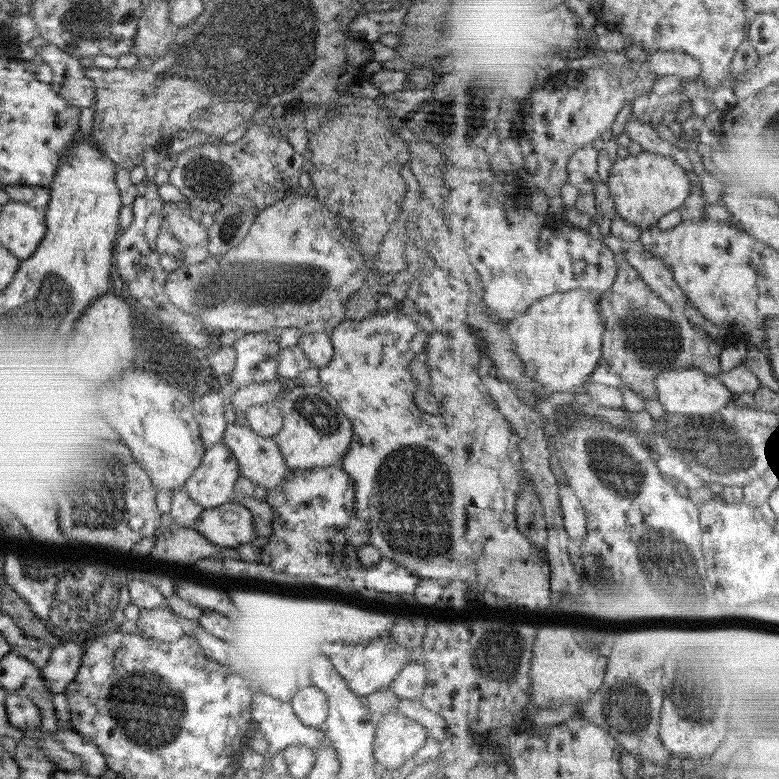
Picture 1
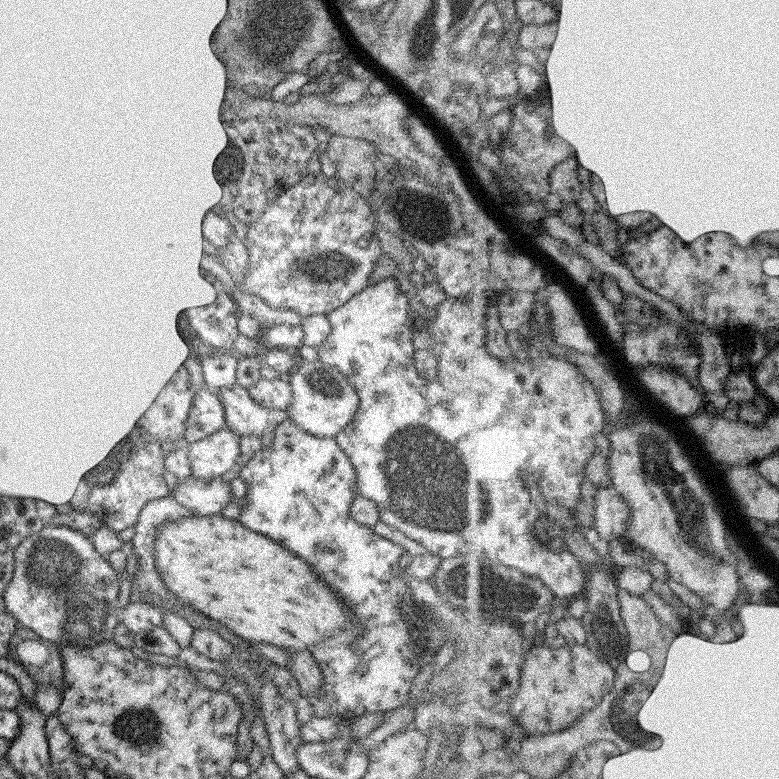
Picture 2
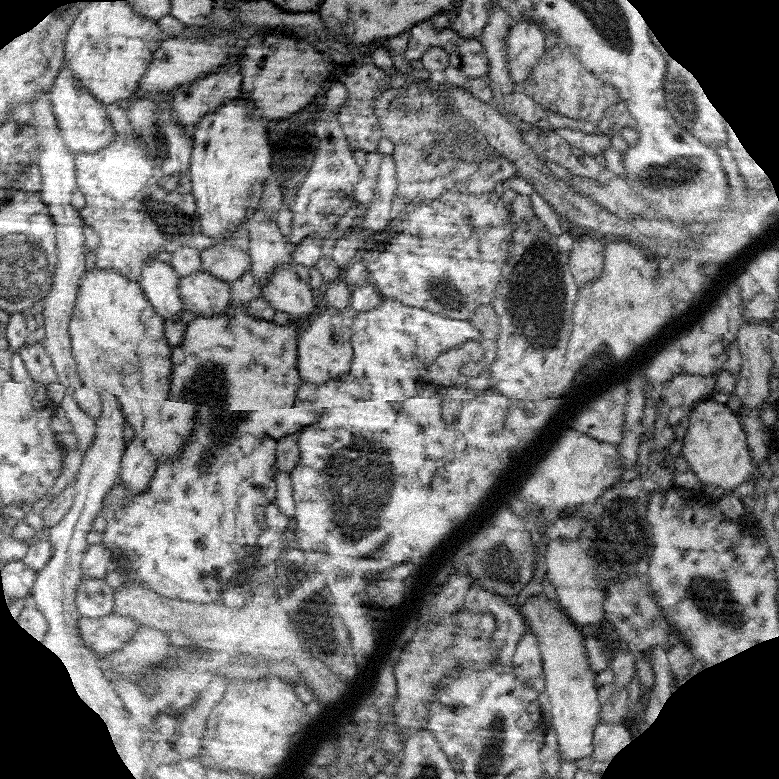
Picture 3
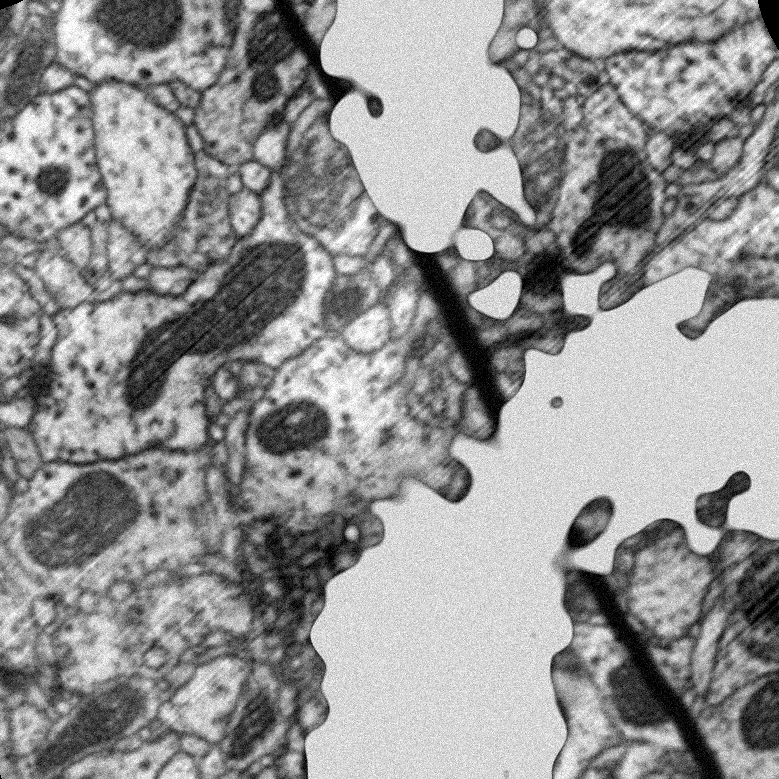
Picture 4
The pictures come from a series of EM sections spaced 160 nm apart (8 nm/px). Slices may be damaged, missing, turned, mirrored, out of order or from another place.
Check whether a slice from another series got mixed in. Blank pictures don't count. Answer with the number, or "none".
none

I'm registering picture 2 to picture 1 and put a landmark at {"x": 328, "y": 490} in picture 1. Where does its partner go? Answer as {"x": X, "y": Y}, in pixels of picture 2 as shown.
{"x": 340, "y": 463}

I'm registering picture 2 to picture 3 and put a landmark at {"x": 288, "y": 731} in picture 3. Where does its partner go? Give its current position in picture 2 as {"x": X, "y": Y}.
{"x": 564, "y": 687}

